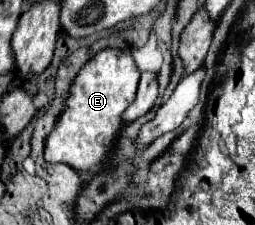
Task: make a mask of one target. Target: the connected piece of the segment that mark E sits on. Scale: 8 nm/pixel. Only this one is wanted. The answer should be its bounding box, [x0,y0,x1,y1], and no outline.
[44,49,140,173]

